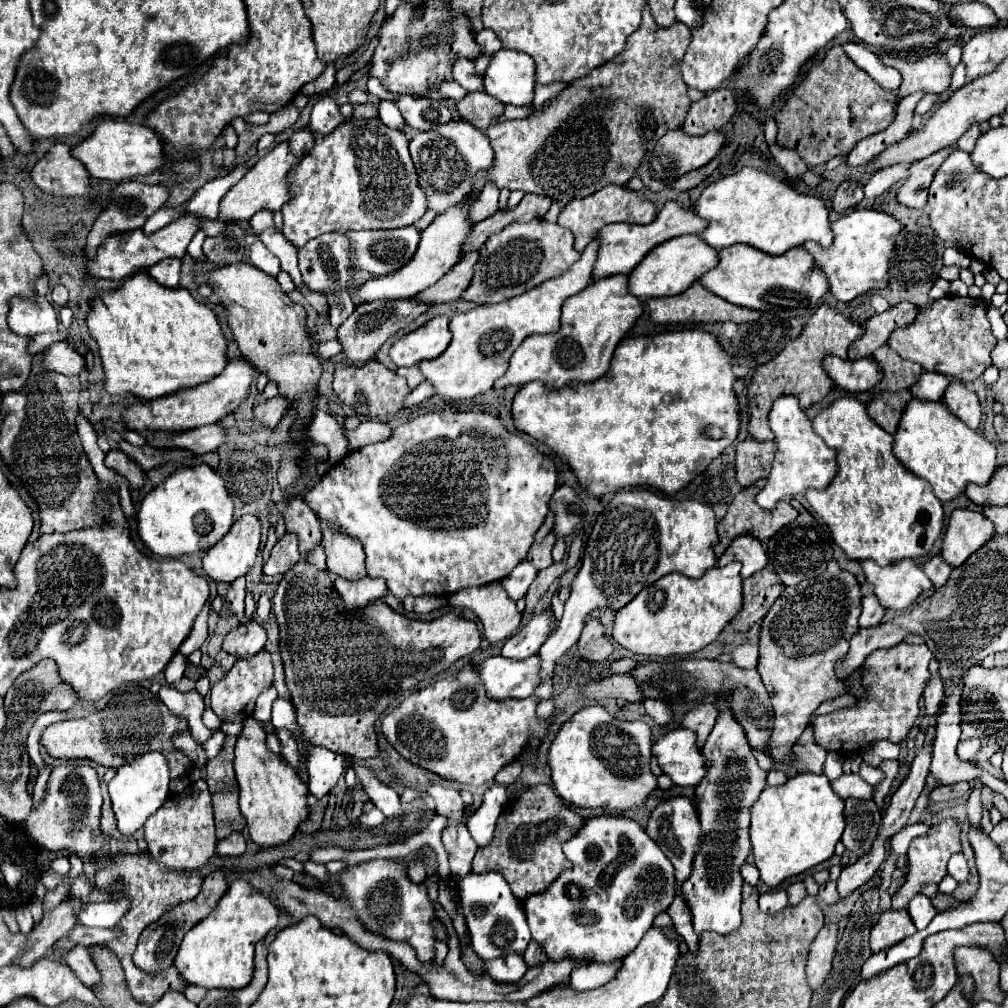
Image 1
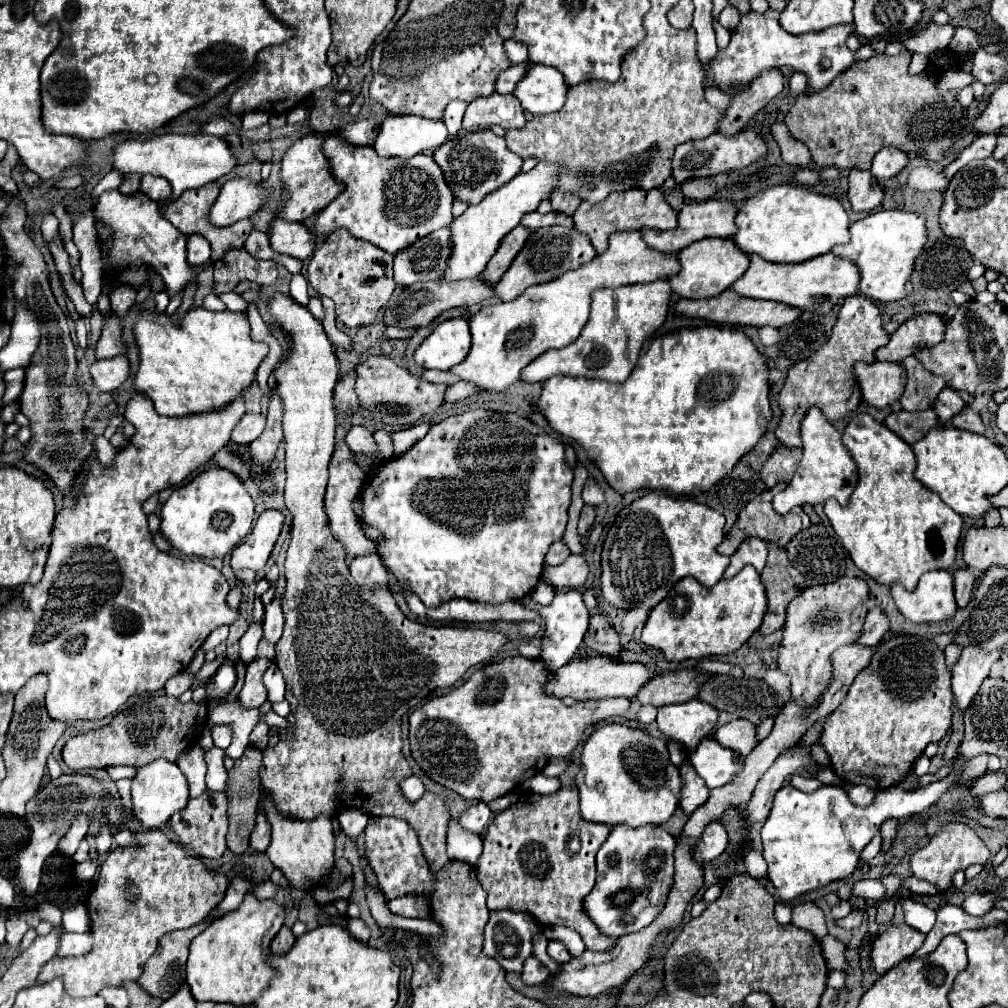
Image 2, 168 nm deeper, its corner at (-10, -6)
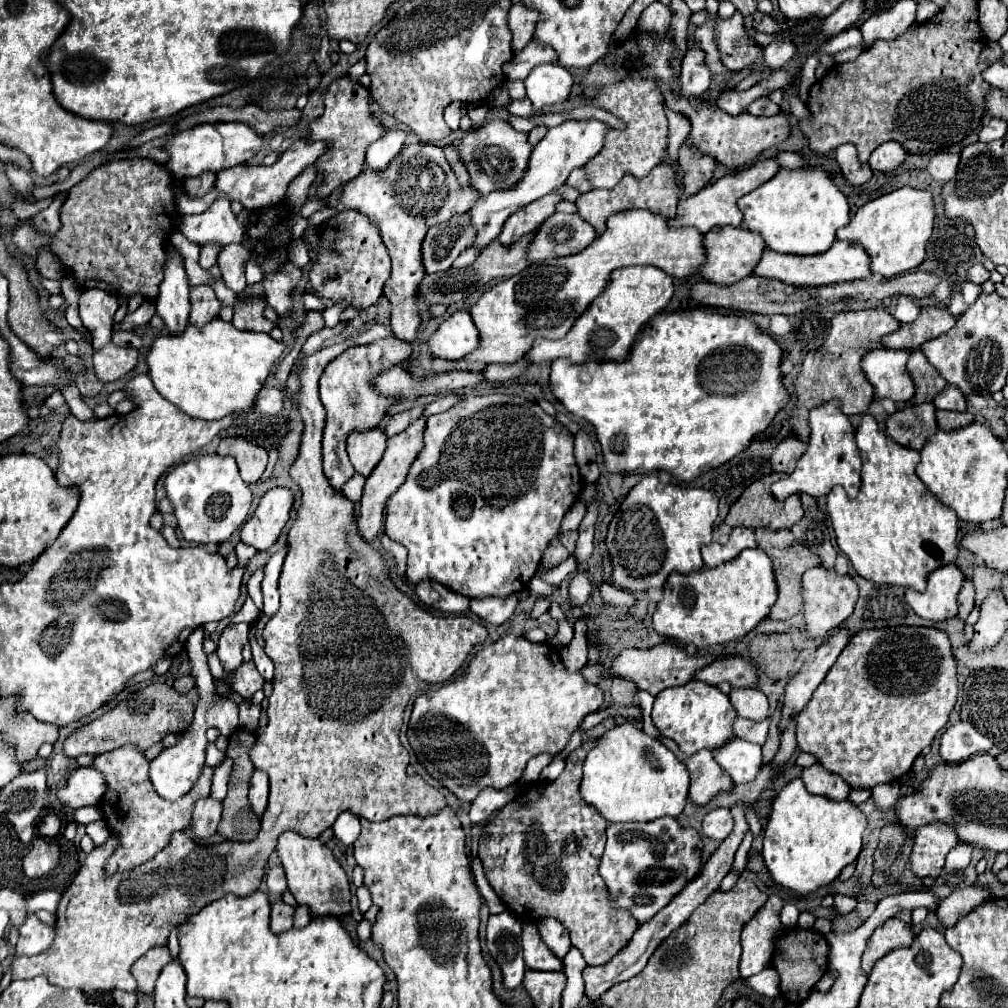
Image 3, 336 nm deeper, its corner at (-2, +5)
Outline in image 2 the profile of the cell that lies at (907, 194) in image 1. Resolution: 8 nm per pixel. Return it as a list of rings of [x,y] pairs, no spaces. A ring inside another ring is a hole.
[[[996,134],[978,136],[968,148],[964,148],[964,152],[958,156],[958,160],[954,160],[950,166],[944,168],[944,174],[946,174],[948,178],[952,178],[952,176],[954,176],[962,166],[966,166],[970,160],[992,156],[992,152],[994,152],[994,148],[996,148],[996,140],[998,140]]]

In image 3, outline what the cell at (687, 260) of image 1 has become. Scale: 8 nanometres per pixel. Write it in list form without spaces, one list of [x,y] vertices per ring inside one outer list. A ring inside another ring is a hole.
[[[718,227],[704,235],[704,263],[696,271],[704,281],[716,283],[716,285],[730,285],[736,283],[748,275],[752,275],[752,269],[760,261],[760,255],[764,251],[762,237],[758,233],[752,233],[742,227]]]

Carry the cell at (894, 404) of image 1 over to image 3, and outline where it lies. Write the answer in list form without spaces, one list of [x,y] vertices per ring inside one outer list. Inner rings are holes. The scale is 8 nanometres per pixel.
[[[932,403],[898,409],[886,419],[886,435],[896,443],[918,451],[936,429],[936,407]]]

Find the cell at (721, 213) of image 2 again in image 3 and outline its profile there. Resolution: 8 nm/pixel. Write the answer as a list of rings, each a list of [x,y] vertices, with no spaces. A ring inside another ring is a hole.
[[[764,159],[764,161],[758,161],[758,163],[754,163],[752,167],[740,171],[740,173],[724,175],[722,179],[704,187],[696,195],[692,195],[688,199],[682,199],[678,203],[678,215],[668,221],[668,227],[694,227],[700,233],[706,233],[706,231],[710,231],[714,227],[722,227],[722,225],[732,225],[732,227],[742,225],[742,213],[736,207],[736,201],[742,195],[746,195],[746,193],[754,191],[756,187],[760,187],[762,183],[766,183],[768,179],[772,179],[778,171],[780,171],[780,165],[778,165],[776,159]]]

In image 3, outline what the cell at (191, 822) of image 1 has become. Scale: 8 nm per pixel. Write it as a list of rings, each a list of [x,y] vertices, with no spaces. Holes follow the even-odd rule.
[[[214,797],[198,799],[194,803],[194,813],[192,813],[192,823],[190,823],[192,835],[200,841],[208,841],[212,835],[216,835],[220,815],[222,815],[222,801]]]

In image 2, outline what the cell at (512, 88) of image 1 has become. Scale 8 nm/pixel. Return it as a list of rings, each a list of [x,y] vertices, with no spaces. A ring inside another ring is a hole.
[[[532,64],[530,72],[518,84],[514,96],[520,100],[522,108],[532,114],[550,114],[564,106],[568,84],[556,68]]]

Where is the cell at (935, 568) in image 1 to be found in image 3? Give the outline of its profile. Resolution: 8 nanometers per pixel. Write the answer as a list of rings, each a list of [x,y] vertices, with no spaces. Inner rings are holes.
[[[964,579],[962,589],[958,593],[958,617],[966,619],[972,609],[974,609],[974,587],[970,579]]]

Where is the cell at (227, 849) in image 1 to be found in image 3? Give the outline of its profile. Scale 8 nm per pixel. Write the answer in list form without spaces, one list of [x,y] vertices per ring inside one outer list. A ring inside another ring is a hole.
[[[254,771],[254,775],[252,775],[250,805],[258,813],[258,819],[260,819],[260,815],[264,813],[264,809],[268,805],[268,775],[262,771]]]

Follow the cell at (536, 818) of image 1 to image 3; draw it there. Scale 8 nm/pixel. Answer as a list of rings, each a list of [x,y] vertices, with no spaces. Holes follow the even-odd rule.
[[[594,741],[582,743],[576,751],[570,753],[570,757],[566,759],[566,767],[556,781],[534,783],[522,795],[518,795],[514,801],[510,801],[506,805],[506,809],[512,813],[510,821],[504,821],[504,807],[502,807],[494,815],[494,819],[490,819],[486,825],[482,825],[480,837],[478,837],[478,857],[484,865],[484,875],[490,883],[490,887],[520,921],[536,923],[544,917],[558,919],[570,931],[570,941],[574,947],[580,949],[586,963],[588,965],[604,965],[614,957],[614,953],[618,953],[630,941],[630,937],[638,929],[638,923],[628,911],[614,911],[610,907],[610,903],[606,901],[606,885],[602,883],[602,877],[598,873],[598,859],[604,851],[604,839],[606,839],[604,831],[606,831],[608,823],[594,807],[582,803],[582,797],[578,793],[578,785],[582,779],[582,765],[592,747],[594,747]],[[522,809],[526,811],[526,815],[520,813]],[[528,815],[532,815],[532,819],[528,819]],[[544,849],[554,853],[554,861],[546,863],[546,865],[536,865],[532,861],[532,857],[536,853],[540,857]],[[530,851],[534,855],[530,855]]]

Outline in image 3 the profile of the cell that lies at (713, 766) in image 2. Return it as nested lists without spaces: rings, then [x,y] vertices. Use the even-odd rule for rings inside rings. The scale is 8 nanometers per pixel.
[[[732,737],[722,749],[712,749],[712,755],[734,783],[752,781],[762,767],[760,747],[738,737]]]

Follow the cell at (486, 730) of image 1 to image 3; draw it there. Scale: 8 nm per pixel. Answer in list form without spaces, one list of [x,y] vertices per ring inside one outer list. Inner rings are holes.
[[[506,635],[482,649],[468,671],[440,689],[422,693],[414,701],[408,741],[422,767],[462,801],[474,801],[486,789],[504,789],[516,783],[530,757],[538,753],[560,753],[580,721],[602,707],[604,693],[588,685],[580,673],[566,673],[558,651],[548,643],[530,643],[524,637]]]

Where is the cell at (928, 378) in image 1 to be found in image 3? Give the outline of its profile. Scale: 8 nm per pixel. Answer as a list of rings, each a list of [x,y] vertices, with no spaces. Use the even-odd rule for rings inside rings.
[[[946,385],[946,389],[942,389],[942,393],[938,393],[938,397],[934,397],[932,403],[936,405],[936,409],[950,409],[950,411],[966,409],[966,397],[954,385]]]

